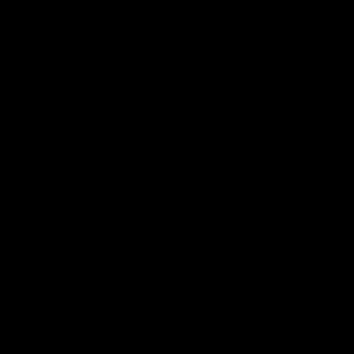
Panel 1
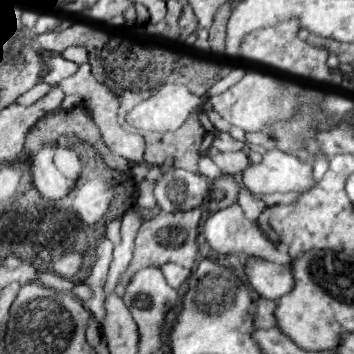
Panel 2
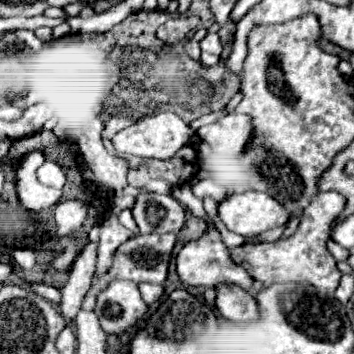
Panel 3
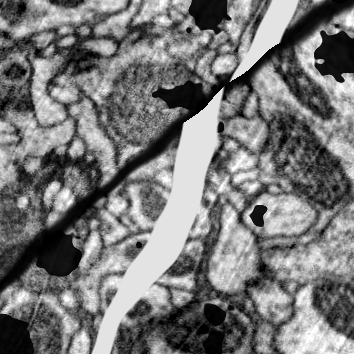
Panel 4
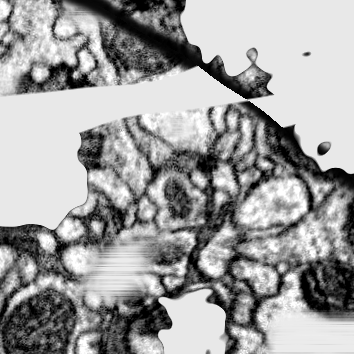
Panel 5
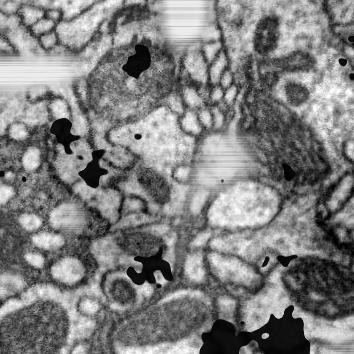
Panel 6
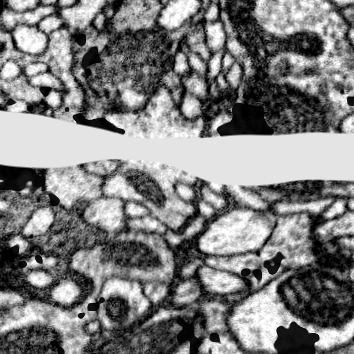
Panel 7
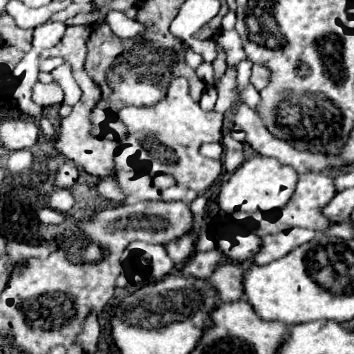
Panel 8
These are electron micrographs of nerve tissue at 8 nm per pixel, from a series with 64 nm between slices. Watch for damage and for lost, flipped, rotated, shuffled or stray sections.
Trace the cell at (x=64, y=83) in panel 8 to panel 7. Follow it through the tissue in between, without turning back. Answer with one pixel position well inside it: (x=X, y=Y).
(x=54, y=99)

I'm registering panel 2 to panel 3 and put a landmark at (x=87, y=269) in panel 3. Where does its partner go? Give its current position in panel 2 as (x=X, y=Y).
(x=107, y=258)

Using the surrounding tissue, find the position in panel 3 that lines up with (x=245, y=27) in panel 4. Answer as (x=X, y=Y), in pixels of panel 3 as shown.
(x=231, y=9)

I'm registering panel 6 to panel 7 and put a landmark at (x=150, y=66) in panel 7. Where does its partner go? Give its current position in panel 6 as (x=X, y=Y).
(x=148, y=85)

